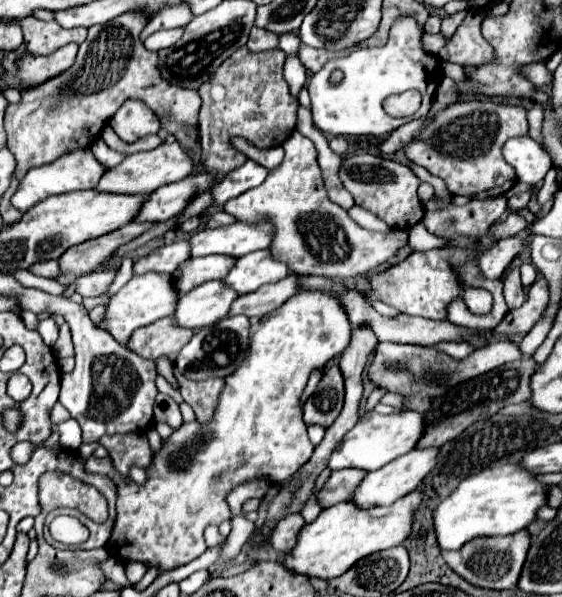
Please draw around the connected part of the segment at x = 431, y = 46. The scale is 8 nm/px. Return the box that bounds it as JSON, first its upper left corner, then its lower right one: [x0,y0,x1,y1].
[423,33,447,55]

